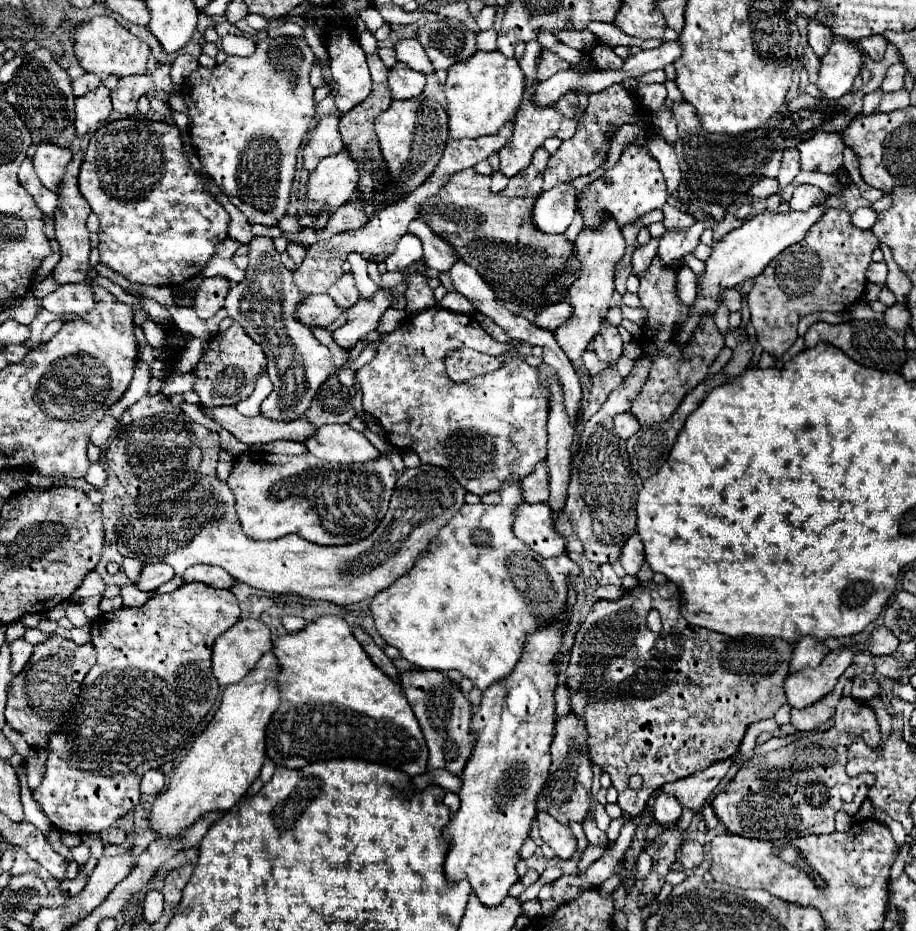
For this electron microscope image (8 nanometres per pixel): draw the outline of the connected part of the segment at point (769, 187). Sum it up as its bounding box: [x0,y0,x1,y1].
[745,178,779,198]

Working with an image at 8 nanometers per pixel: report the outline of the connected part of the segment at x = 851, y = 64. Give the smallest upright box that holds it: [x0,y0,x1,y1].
[815,38,863,100]

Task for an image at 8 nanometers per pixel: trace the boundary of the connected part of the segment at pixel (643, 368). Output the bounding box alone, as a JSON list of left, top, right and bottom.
[563,356,651,564]

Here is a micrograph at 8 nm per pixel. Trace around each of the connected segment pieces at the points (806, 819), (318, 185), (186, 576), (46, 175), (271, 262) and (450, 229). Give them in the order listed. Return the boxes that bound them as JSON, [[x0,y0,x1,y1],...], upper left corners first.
[[711,696,881,840],[305,150,357,218],[183,566,235,588],[33,144,71,192],[225,238,333,420],[419,146,573,296]]

